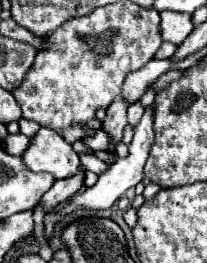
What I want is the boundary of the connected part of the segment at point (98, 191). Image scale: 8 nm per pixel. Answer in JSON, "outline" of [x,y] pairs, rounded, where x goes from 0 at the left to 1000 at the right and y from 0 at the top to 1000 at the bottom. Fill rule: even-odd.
{"outline":[[[720,403],[720,411],[700,418],[700,433],[691,433],[671,479],[652,487],[643,540],[623,548],[623,593],[594,601],[594,608],[565,608],[517,654],[478,662],[469,700],[440,707],[440,715],[420,715],[411,730],[353,745],[353,760],[343,760],[314,791],[295,791],[295,798],[275,798],[275,806],[237,806],[237,814],[217,814],[217,829],[208,829],[208,867],[217,867],[208,897],[217,897],[227,928],[246,920],[256,882],[266,882],[266,859],[304,837],[304,821],[353,814],[353,806],[372,806],[372,798],[517,798],[517,791],[536,791],[536,783],[546,783],[546,776],[556,776],[556,768],[565,768],[565,760],[575,760],[623,715],[652,715],[652,707],[691,684],[691,631],[700,631],[700,616],[710,616],[720,563],[729,563],[739,532],[749,532],[749,502],[739,502],[739,411]]]}

